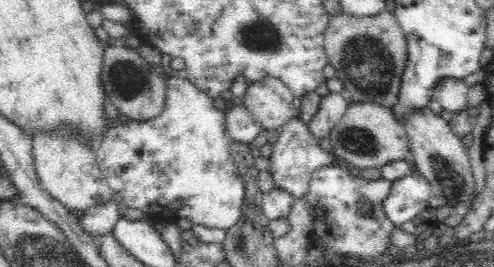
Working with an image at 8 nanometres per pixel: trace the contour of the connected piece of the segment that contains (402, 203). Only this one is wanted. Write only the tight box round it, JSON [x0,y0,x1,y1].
[383,170,431,227]

